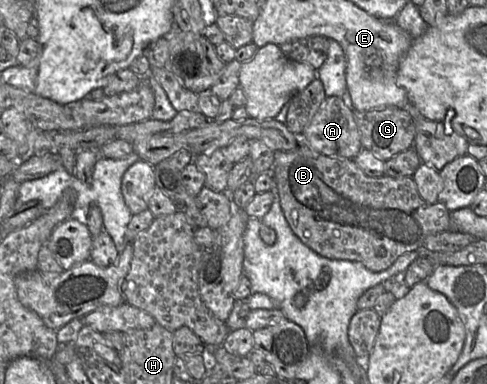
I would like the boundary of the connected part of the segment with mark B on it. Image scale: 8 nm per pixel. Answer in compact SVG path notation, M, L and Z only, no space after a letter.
M305 144L289 152L275 151L270 173L276 181L276 195L293 233L303 244L326 258L357 261L370 271L381 272L401 255L424 249L426 237L451 230L451 212L439 201L434 204L424 201L412 177L369 177L354 160L328 157Z

